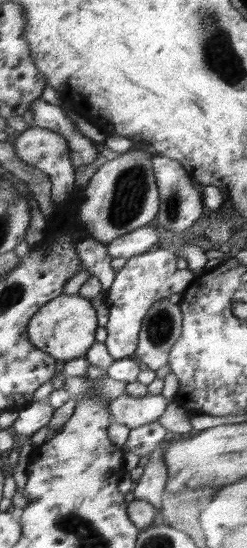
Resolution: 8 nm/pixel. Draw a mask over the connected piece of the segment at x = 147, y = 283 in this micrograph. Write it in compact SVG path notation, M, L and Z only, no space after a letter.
M158 248L127 258L122 269L116 270L113 284L105 296L109 317L105 326L107 338L103 343L114 360L128 358L136 352L144 316L152 306L174 293L183 293L196 278L188 268L178 270L176 261L177 257L171 249Z

